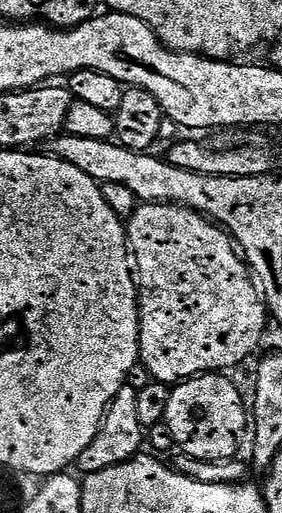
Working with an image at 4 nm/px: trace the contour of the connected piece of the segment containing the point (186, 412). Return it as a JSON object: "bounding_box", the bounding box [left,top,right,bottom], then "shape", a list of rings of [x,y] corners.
{"bounding_box":[168,374,254,460],"shape":[[[205,374],[193,376],[190,380],[177,383],[171,389],[172,397],[168,400],[168,428],[174,439],[180,443],[179,451],[186,456],[199,460],[234,460],[240,451],[254,440],[254,416],[248,413],[248,404],[240,393],[240,388],[228,374]]]}

